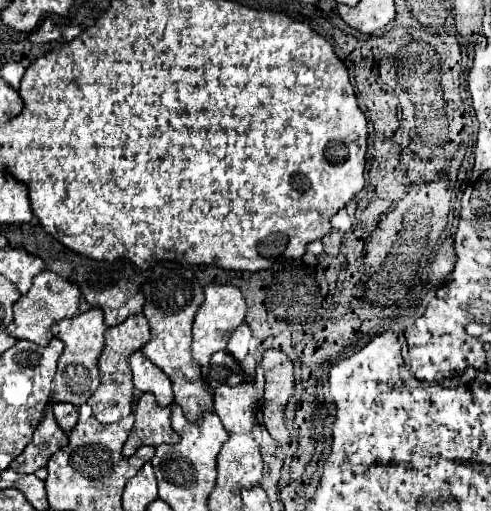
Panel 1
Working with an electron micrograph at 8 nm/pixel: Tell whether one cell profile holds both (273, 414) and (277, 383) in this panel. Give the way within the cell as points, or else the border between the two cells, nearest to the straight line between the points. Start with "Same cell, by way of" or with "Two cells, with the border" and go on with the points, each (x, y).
Same cell, by way of (278, 399)

